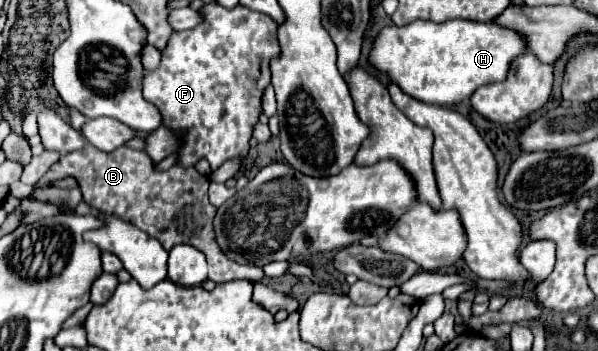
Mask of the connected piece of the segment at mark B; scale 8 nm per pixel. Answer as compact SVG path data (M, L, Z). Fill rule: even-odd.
M86 141L86 145L80 151L62 155L60 161L54 163L48 169L48 173L40 179L40 185L62 177L74 177L78 181L78 187L82 191L82 201L88 203L94 211L102 215L114 215L122 221L132 223L134 227L158 239L166 251L170 251L174 245L180 243L188 243L200 249L210 265L208 279L212 279L214 283L224 283L232 279L258 281L264 277L262 267L234 263L220 251L212 231L216 207L210 205L208 201L208 177L200 175L194 167L176 165L168 171L156 171L152 167L152 159L144 151L120 147L112 153L104 153ZM174 181L182 183L182 193L176 197L176 201L162 199L160 195L162 187Z

